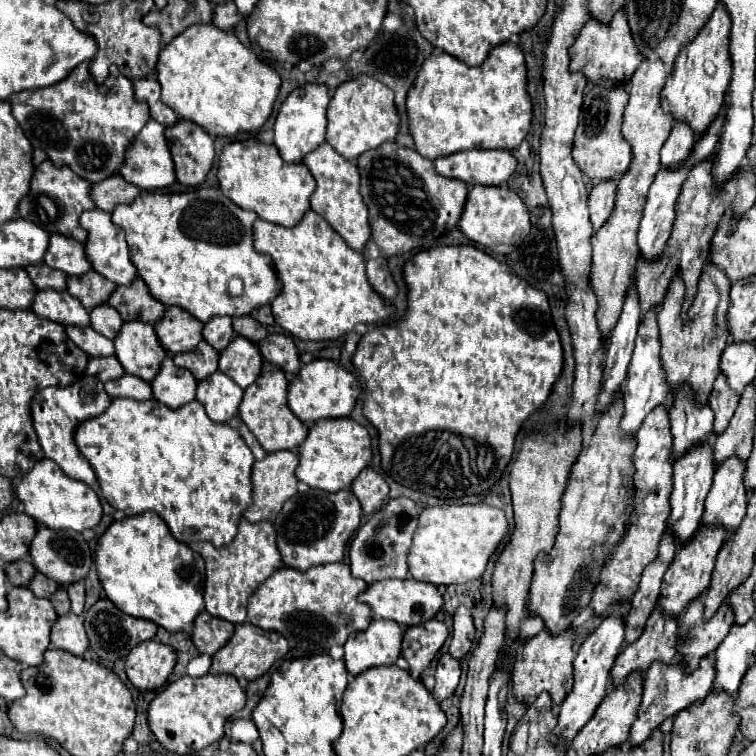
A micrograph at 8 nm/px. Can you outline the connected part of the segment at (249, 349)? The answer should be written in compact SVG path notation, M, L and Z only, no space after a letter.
M236 336L224 350L220 350L218 356L218 370L230 376L240 388L248 388L256 380L256 374L260 374L260 366L260 352L250 340L242 336Z

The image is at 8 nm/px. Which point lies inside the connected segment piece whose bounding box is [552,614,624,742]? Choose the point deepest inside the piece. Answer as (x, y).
(596, 655)

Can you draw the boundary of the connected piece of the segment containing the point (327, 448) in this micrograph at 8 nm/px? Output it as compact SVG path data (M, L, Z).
M324 418L316 420L306 440L298 446L300 462L296 466L296 478L300 482L306 482L310 488L318 490L344 490L350 488L352 480L360 474L362 468L370 464L372 450L370 450L370 436L364 426L350 418Z

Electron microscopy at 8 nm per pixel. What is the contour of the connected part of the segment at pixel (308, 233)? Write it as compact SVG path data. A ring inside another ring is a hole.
M308 210L302 216L302 220L292 228L256 220L252 224L252 230L254 230L254 250L260 254L268 254L272 258L274 270L282 282L280 294L272 300L270 306L276 324L280 324L288 334L300 340L332 340L346 334L358 324L384 322L390 318L390 314L394 314L394 308L386 308L384 300L372 290L366 278L366 262L362 254L352 250L316 212Z

